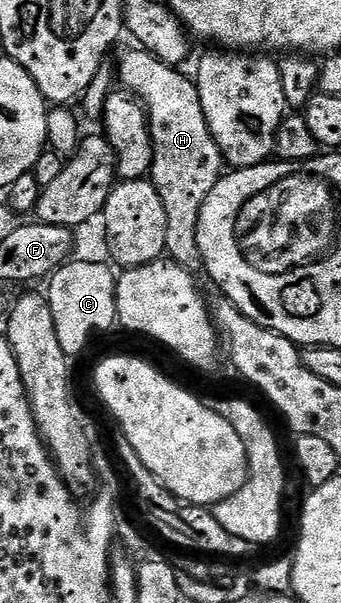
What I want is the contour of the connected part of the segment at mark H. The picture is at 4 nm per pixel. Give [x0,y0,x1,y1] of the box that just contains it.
[115,47,223,271]

